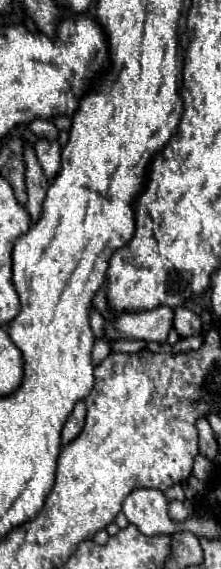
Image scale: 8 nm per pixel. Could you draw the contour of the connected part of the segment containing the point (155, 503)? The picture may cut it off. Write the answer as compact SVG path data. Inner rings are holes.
M135 488L123 502L123 512L145 536L175 534L187 530L183 522L175 522L167 514L169 500L157 488Z

